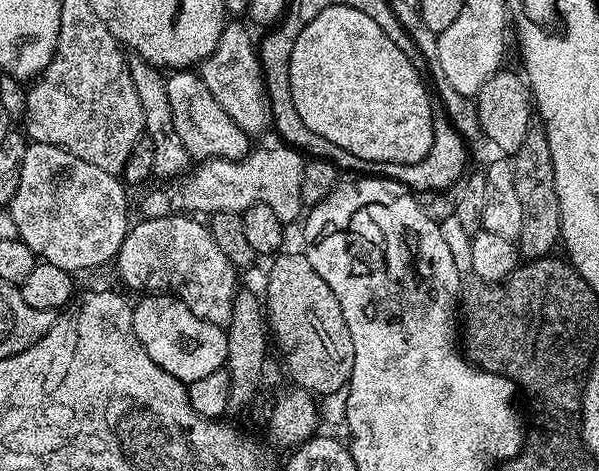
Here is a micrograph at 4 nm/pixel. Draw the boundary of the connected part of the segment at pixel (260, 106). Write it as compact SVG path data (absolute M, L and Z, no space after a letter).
M231 21L224 26L221 41L217 41L217 49L213 49L211 56L198 64L197 74L205 81L205 89L213 93L217 105L221 105L221 109L233 117L233 121L248 137L255 137L266 127L272 126L257 47L254 42L251 44L250 33L239 21Z

